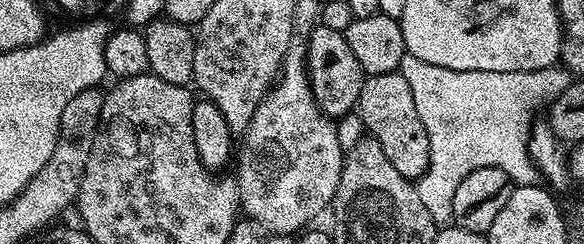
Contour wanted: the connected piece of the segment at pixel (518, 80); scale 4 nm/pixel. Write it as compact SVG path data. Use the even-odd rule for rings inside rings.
M409 55L402 59L398 72L410 83L418 119L422 119L422 127L426 127L430 159L415 186L437 223L452 221L454 191L458 191L458 183L478 167L502 167L509 182L516 185L537 184L538 170L528 153L528 113L534 112L543 101L545 104L558 96L568 86L567 76L454 71ZM504 93L512 93L512 101L507 101Z

